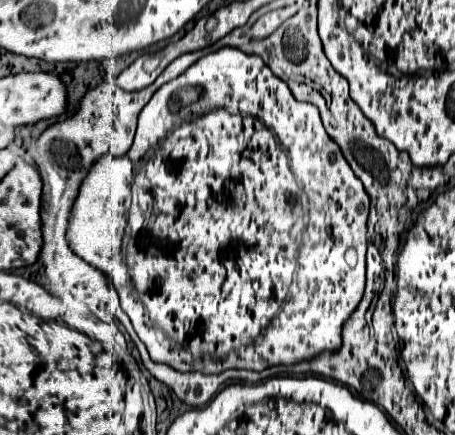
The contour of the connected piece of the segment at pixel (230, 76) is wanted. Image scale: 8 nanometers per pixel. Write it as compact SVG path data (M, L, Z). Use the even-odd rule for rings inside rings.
M225 46L217 52L203 56L191 68L187 68L181 76L163 84L153 94L153 98L139 112L137 134L135 134L133 146L127 154L123 154L123 156L107 154L107 156L101 156L91 166L91 172L87 172L87 180L83 180L83 184L79 186L79 194L77 194L73 208L71 208L67 242L69 242L69 248L79 258L83 258L87 264L93 264L95 268L101 268L101 264L125 264L127 266L127 276L131 280L129 292L135 296L135 300L139 300L139 306L145 314L143 330L139 330L141 340L151 342L147 350L155 362L165 362L175 370L191 372L197 366L195 362L201 364L205 358L213 358L217 364L215 374L229 370L231 366L235 370L261 372L261 370L265 370L269 366L277 366L277 364L297 364L303 360L313 360L315 356L319 356L323 352L335 352L341 348L343 324L351 318L351 312L355 312L355 306L359 306L363 292L365 292L369 202L371 202L371 198L367 196L363 182L355 176L351 166L345 162L345 156L339 152L339 146L327 136L323 122L321 122L321 116L319 116L319 110L315 106L311 106L309 102L295 100L295 96L291 96L291 90L287 88L287 84L283 84L279 80L279 76L275 76L271 72L271 68L267 68L267 64L263 64L261 56L245 54L239 48ZM191 88L199 88L197 100L189 100L185 96L185 90L191 90ZM211 100L217 100L217 108L211 108ZM257 122L265 124L267 128L273 127L279 142L279 154L277 154L277 150L251 150L251 136L255 132ZM347 248L357 248L359 260L357 260L355 268L345 264L345 250ZM233 350L241 350L241 356L235 356L235 358L229 356L229 352L233 352Z

